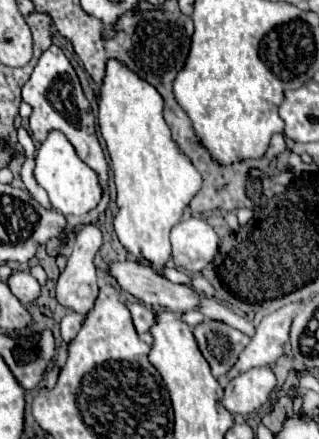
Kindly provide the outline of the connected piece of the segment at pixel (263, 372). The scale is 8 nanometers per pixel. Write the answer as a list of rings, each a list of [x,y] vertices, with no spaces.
[[[252,368],[226,384],[222,406],[232,414],[252,414],[268,400],[274,386],[276,376],[270,368]]]

